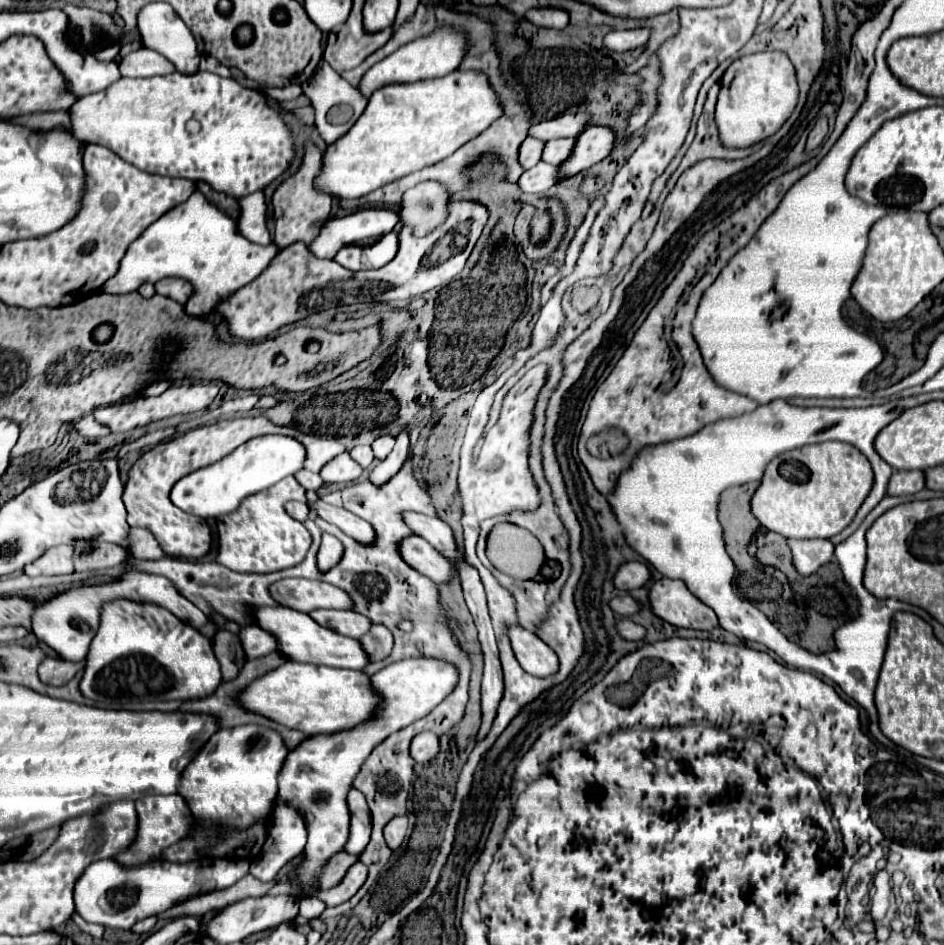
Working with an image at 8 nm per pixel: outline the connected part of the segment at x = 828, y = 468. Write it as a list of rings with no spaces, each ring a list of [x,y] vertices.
[[[822,442],[810,444],[774,458],[762,478],[760,488],[752,496],[752,514],[772,532],[778,532],[786,538],[832,538],[840,530],[848,528],[858,512],[858,506],[870,494],[870,486],[874,484],[874,472],[866,456],[846,442]]]

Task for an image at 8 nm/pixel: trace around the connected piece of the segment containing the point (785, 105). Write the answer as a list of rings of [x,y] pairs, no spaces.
[[[756,52],[736,58],[720,80],[720,94],[716,104],[716,126],[722,146],[750,148],[772,134],[792,116],[798,104],[798,80],[794,64],[782,52]]]

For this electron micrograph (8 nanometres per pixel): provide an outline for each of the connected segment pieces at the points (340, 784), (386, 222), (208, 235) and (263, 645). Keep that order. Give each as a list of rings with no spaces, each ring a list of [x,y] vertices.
[[[406,658],[386,666],[372,678],[372,686],[384,696],[376,718],[348,732],[314,736],[302,742],[288,754],[278,776],[278,804],[294,804],[294,808],[304,814],[308,828],[304,862],[300,864],[298,874],[290,878],[290,882],[300,890],[298,898],[308,898],[312,892],[318,892],[322,870],[328,866],[334,854],[344,852],[350,836],[350,812],[346,806],[346,794],[370,750],[388,734],[424,718],[448,694],[452,694],[454,686],[458,684],[458,666],[440,658]]]
[[[368,208],[344,218],[332,218],[322,226],[320,236],[310,242],[308,250],[310,254],[314,254],[314,258],[332,260],[342,246],[372,236],[384,236],[386,232],[394,230],[398,222],[398,212],[388,208]]]
[[[194,192],[186,202],[166,212],[130,244],[118,274],[106,281],[102,291],[126,294],[138,290],[144,282],[156,284],[162,278],[184,278],[192,284],[186,312],[190,316],[204,316],[214,312],[224,298],[230,298],[230,294],[258,278],[258,274],[270,266],[278,250],[280,248],[274,246],[274,242],[270,246],[258,246],[246,240],[230,216],[212,206],[202,192]]]
[[[256,624],[244,626],[240,632],[240,640],[242,640],[244,652],[246,652],[246,660],[266,656],[266,654],[274,652],[278,646],[278,640],[274,638],[274,634],[270,634],[268,630],[260,630],[260,626],[256,626]]]

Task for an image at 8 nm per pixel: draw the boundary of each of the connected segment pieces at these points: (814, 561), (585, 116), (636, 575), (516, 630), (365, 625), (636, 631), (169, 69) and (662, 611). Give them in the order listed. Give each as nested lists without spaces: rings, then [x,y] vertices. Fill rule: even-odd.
[[[788,540],[792,548],[792,562],[798,574],[810,576],[822,564],[834,558],[834,544],[830,540]]]
[[[580,110],[576,114],[564,114],[564,116],[558,116],[554,120],[540,122],[540,124],[532,126],[530,136],[536,136],[542,140],[566,138],[566,136],[578,138],[578,134],[582,134],[588,128],[590,120],[592,120],[592,114],[586,110]]]
[[[626,562],[620,566],[618,574],[614,576],[614,584],[620,590],[636,590],[644,588],[652,580],[652,574],[646,564],[642,562]]]
[[[522,626],[510,628],[510,642],[512,650],[516,654],[516,660],[520,666],[536,676],[536,678],[548,678],[558,672],[558,656],[550,646],[546,646],[536,634]]]
[[[314,610],[310,616],[318,624],[350,638],[362,638],[372,628],[372,622],[354,610]]]
[[[630,618],[616,622],[616,628],[618,628],[620,636],[626,640],[644,640],[646,638],[646,628],[640,624],[634,624]]]
[[[140,48],[120,60],[120,74],[126,78],[152,78],[160,74],[172,74],[176,68],[162,54]]]
[[[662,578],[650,586],[652,612],[678,626],[692,630],[712,630],[718,626],[718,618],[710,606],[696,598],[682,580]]]

